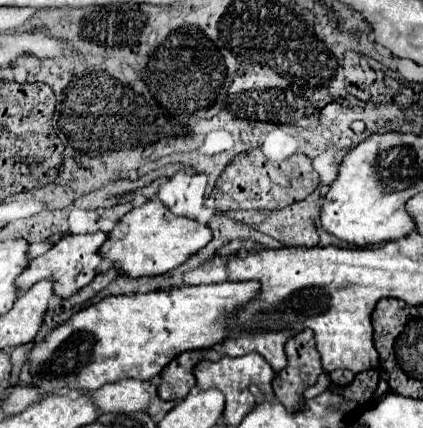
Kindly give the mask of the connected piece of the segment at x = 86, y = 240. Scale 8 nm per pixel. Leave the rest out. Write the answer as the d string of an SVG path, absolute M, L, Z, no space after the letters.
M103 231L85 233L85 235L71 235L71 233L65 235L47 253L39 255L37 259L33 259L29 263L27 271L23 271L23 275L19 275L19 289L25 291L33 283L37 283L41 279L47 279L47 281L53 281L55 293L59 297L63 297L63 299L71 297L79 289L89 285L93 281L93 277L97 275L97 267L103 263L103 257L99 255L99 249L101 249L105 239L107 239L107 233L103 233Z

